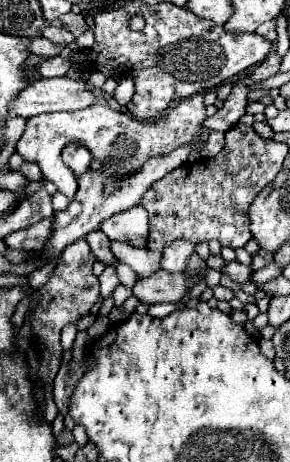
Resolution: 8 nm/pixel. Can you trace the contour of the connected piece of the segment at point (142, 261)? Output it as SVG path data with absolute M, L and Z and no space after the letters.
M112 240L112 254L120 262L128 264L140 276L148 276L148 274L152 274L152 270L160 270L160 254L158 252L152 252L152 250L146 252L146 250L132 248L128 244Z

